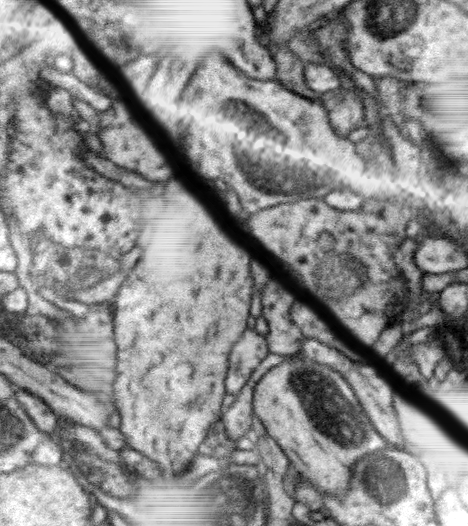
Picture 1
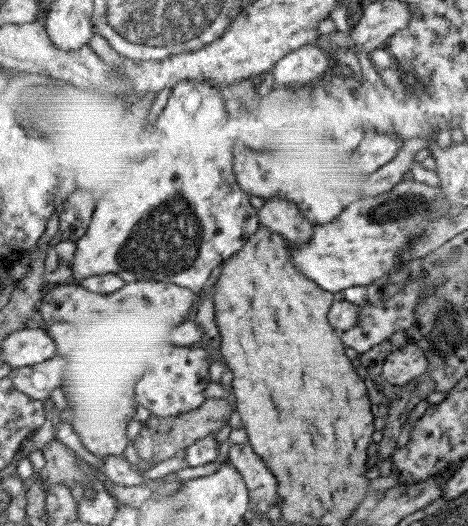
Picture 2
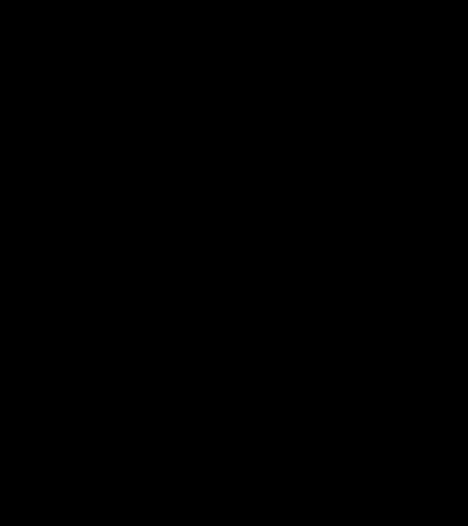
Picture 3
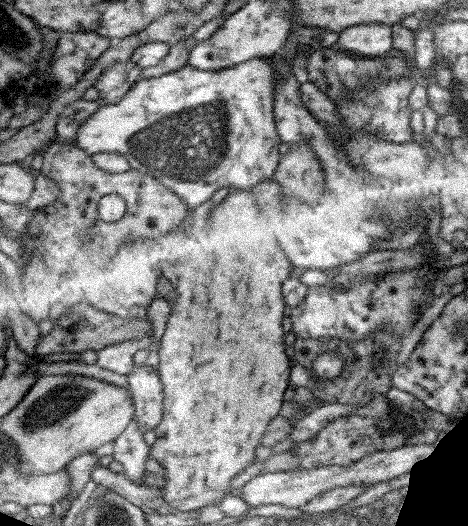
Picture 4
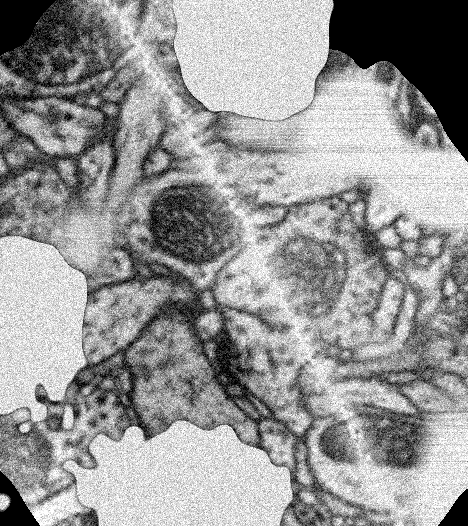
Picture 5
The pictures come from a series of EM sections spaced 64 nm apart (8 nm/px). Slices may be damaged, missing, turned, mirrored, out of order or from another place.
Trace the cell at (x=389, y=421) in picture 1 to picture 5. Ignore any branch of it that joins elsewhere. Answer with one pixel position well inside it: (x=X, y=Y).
(x=376, y=392)

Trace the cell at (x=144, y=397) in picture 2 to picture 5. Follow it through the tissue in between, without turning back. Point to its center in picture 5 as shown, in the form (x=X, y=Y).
(x=263, y=361)

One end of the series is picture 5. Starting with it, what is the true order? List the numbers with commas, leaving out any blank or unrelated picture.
5, 1, 4, 2

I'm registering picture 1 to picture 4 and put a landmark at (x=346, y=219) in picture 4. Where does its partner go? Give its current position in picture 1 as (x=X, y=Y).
(x=123, y=126)

